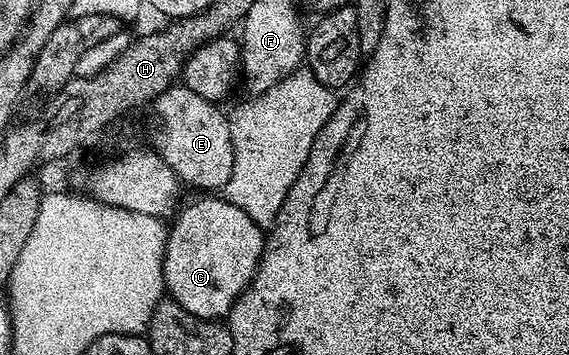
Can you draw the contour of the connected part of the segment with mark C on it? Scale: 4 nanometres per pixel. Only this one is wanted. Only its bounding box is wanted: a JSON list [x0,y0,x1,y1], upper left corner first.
[163,193,266,320]

